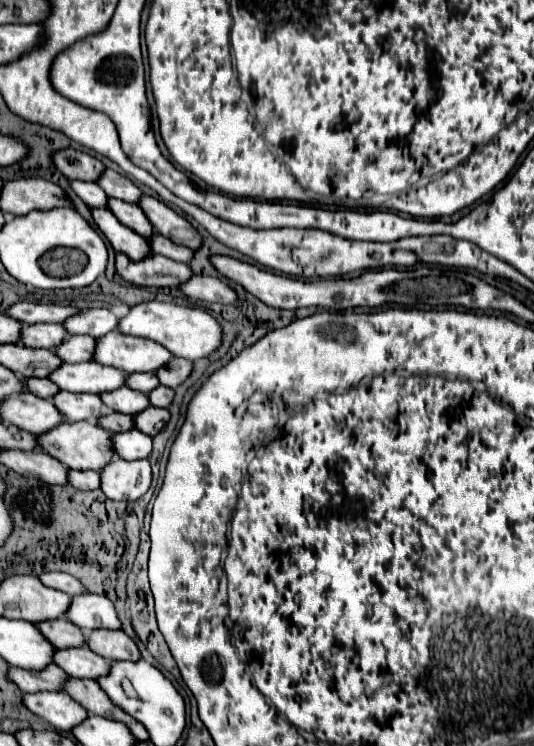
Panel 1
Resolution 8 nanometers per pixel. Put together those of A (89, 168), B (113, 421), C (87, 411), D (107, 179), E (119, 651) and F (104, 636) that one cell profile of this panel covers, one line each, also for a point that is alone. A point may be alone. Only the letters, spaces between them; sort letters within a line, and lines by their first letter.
A
B
C
D
E F

